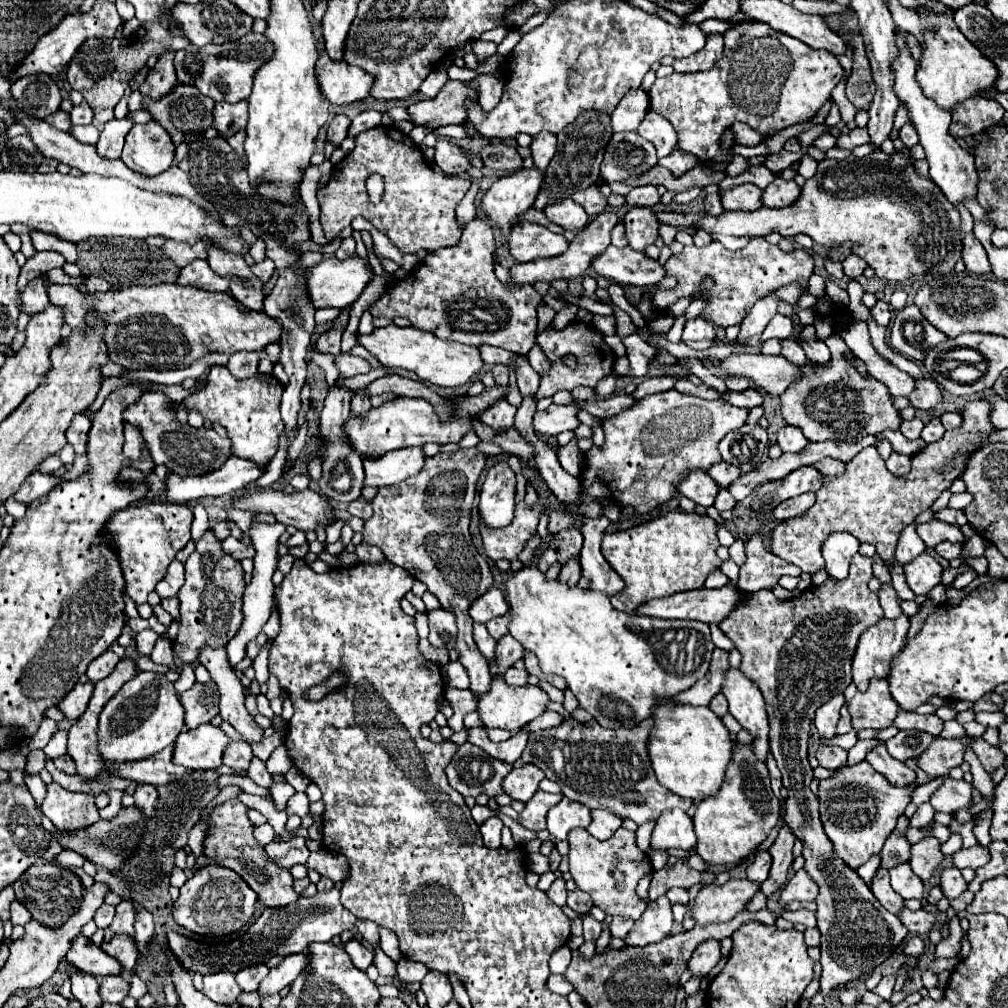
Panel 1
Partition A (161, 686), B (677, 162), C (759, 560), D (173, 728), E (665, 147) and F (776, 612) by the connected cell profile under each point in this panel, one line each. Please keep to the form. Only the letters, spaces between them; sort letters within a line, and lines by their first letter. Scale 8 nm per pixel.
A D
B
C
E
F

